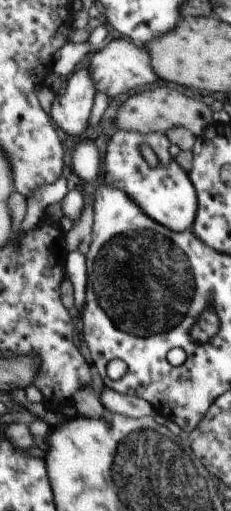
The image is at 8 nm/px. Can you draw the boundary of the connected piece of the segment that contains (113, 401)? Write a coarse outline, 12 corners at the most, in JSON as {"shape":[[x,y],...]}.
{"shape":[[102,389],[101,405],[110,413],[140,419],[154,417],[144,399]]}

